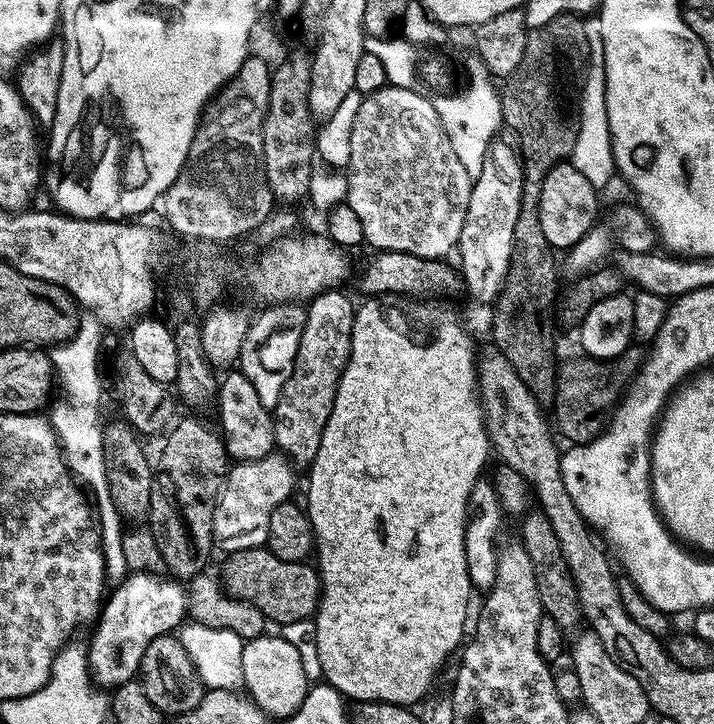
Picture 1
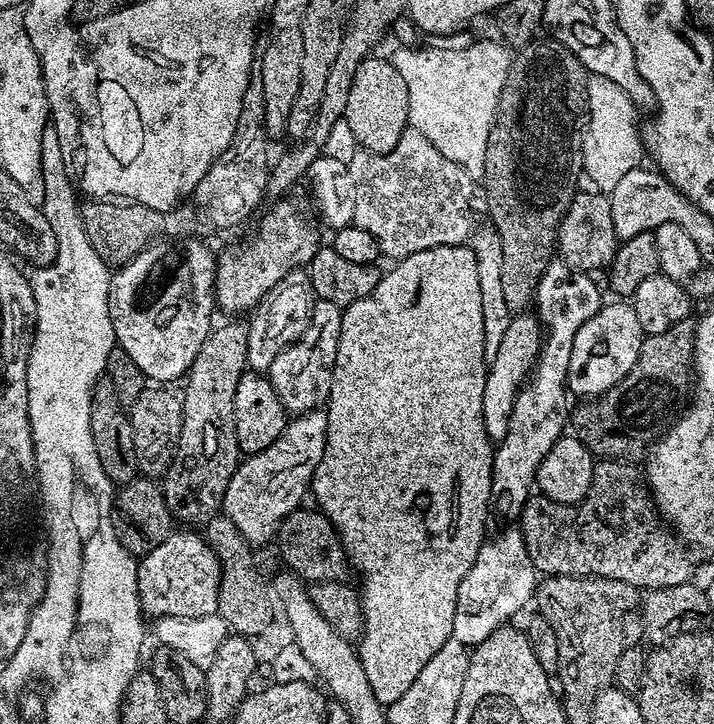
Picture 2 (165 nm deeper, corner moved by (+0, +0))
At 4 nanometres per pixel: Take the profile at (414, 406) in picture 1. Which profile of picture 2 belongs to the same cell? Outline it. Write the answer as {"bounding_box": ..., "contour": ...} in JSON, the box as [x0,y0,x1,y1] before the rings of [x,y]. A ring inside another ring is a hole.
{"bounding_box":[311,244,492,706],"contour":[[[464,244],[438,246],[418,254],[410,254],[399,261],[397,268],[385,271],[372,293],[342,312],[342,334],[338,338],[338,358],[334,362],[334,378],[330,386],[326,411],[326,450],[322,462],[312,475],[311,495],[316,495],[315,507],[336,527],[344,542],[344,552],[353,569],[361,572],[358,584],[360,606],[364,615],[364,633],[358,641],[358,655],[374,698],[387,706],[402,698],[406,690],[419,678],[423,666],[444,643],[452,638],[455,603],[458,586],[471,564],[478,557],[479,548],[486,541],[484,523],[488,520],[492,502],[492,453],[482,422],[482,390],[486,390],[489,361],[484,355],[481,291],[474,250]]]}

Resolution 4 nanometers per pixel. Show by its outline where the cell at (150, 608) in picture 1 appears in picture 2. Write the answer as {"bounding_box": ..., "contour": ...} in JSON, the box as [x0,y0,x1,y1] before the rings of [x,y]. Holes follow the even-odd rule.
{"bounding_box":[136,530,220,618],"contour":[[[173,530],[166,542],[148,548],[145,553],[136,565],[136,581],[141,609],[149,617],[206,618],[216,615],[220,560],[199,531]]]}

